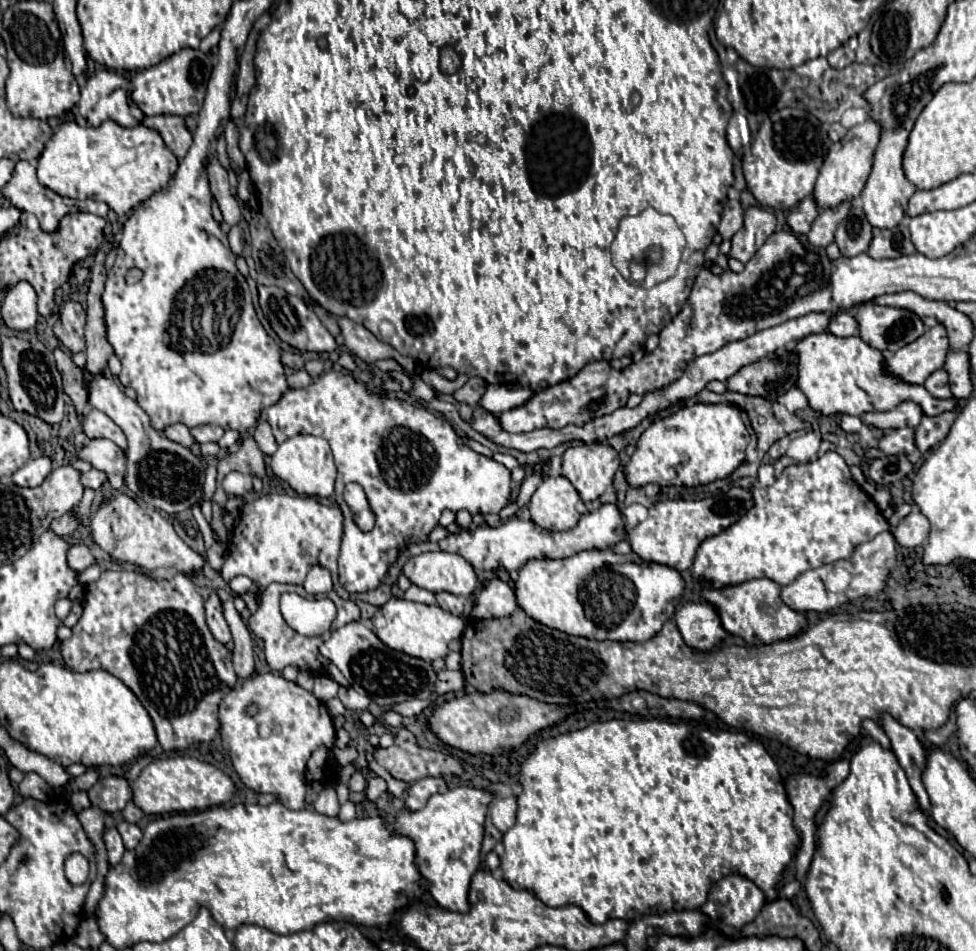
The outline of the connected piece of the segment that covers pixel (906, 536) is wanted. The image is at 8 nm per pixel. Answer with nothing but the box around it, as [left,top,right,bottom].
[893,512,929,548]

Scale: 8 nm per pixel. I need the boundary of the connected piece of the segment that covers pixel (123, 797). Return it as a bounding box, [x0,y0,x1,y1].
[87,776,133,812]

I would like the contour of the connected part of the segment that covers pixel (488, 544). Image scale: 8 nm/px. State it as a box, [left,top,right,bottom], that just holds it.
[421,504,625,572]

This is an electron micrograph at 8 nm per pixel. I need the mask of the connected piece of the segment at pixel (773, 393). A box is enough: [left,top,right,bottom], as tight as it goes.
[725,356,795,400]

